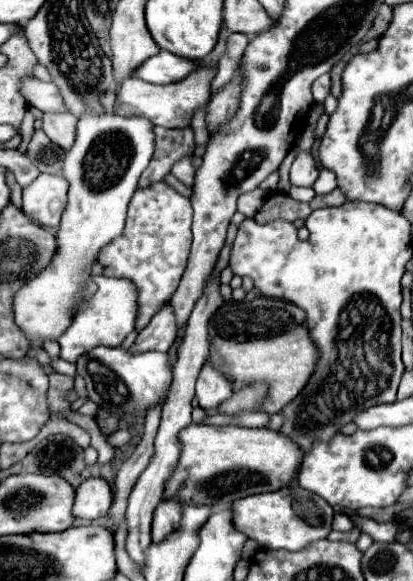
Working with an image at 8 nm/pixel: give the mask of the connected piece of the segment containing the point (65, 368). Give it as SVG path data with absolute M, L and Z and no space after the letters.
M61 358L51 360L50 366L58 373L66 374L72 378L76 375L76 364L67 362Z

